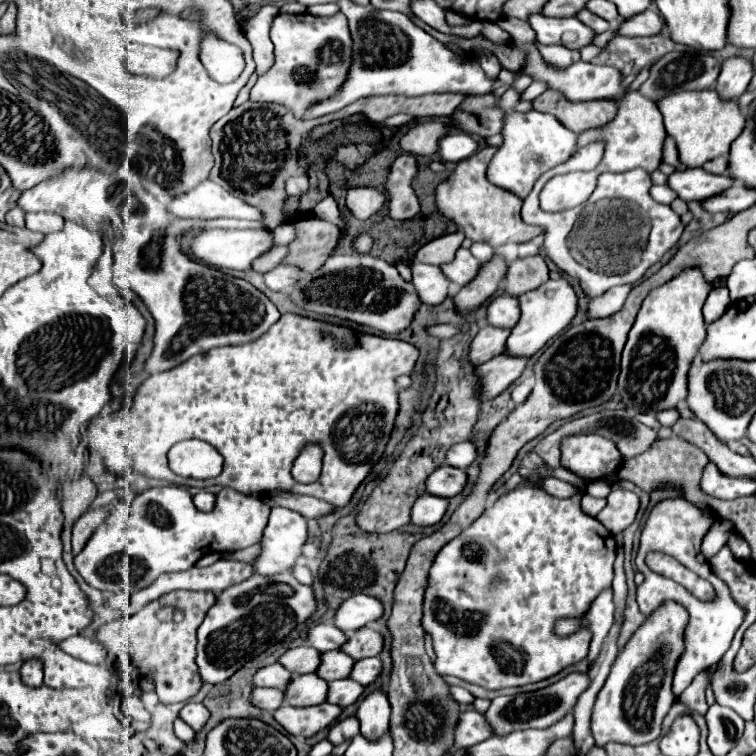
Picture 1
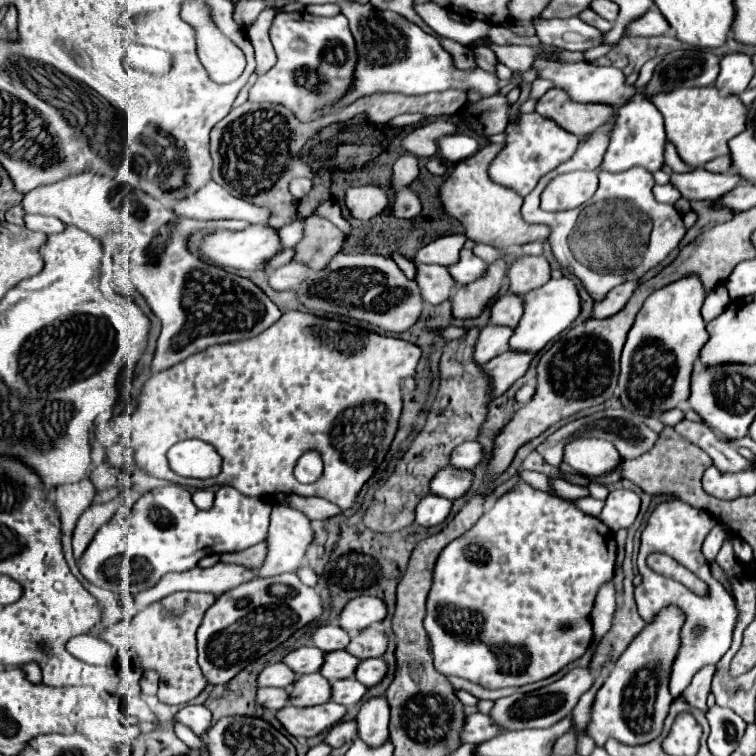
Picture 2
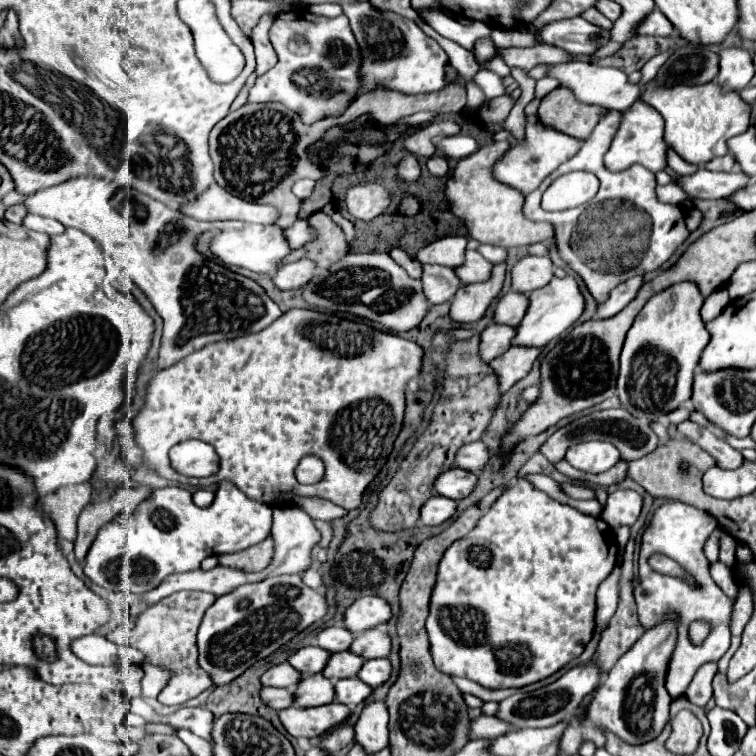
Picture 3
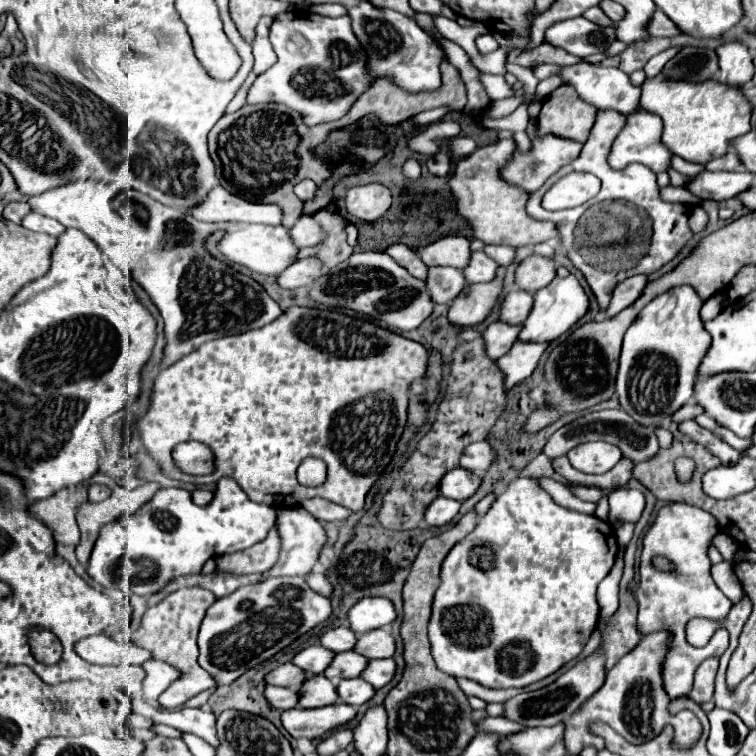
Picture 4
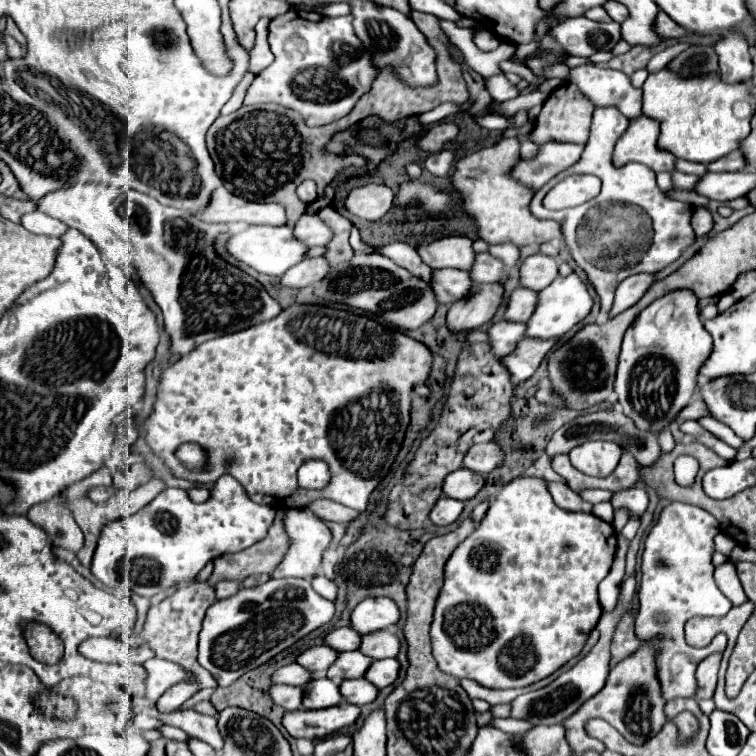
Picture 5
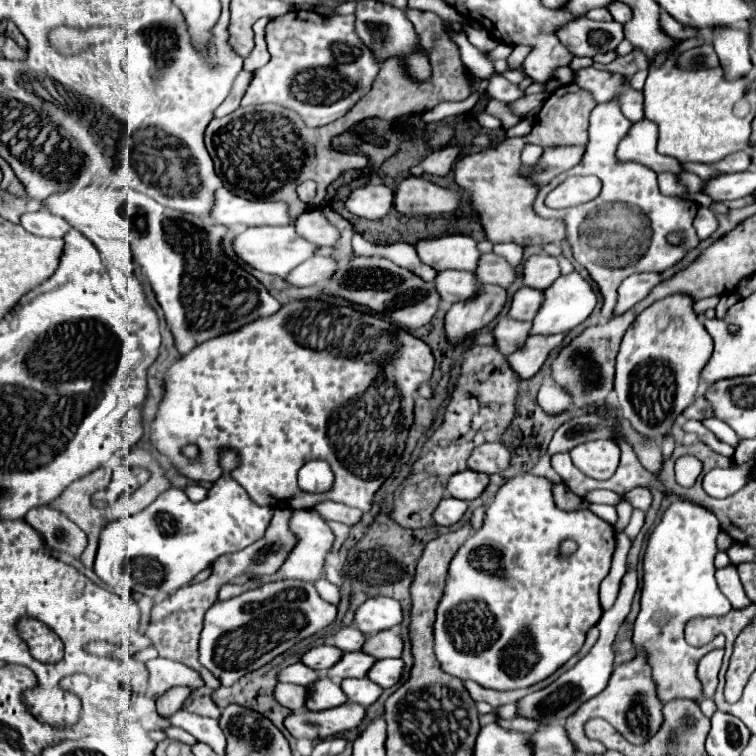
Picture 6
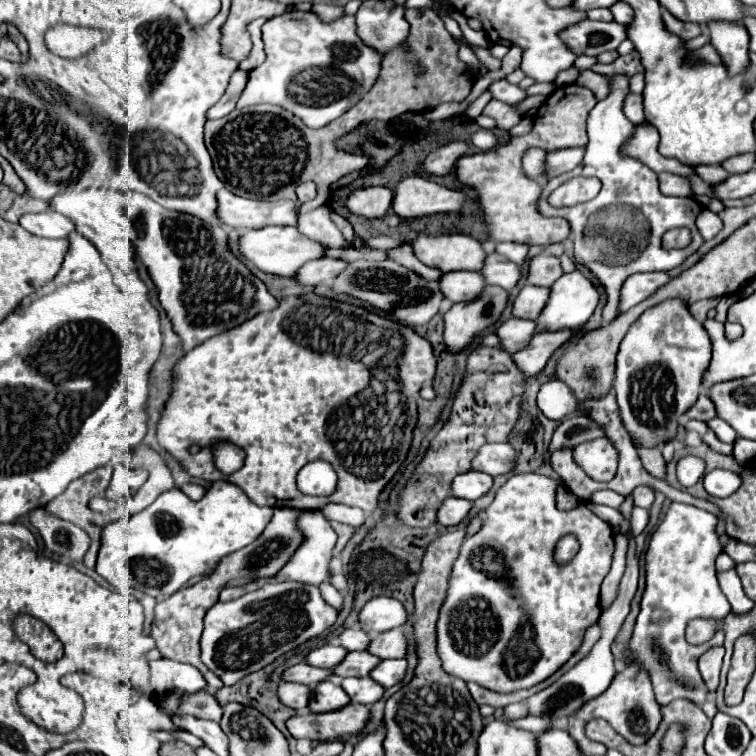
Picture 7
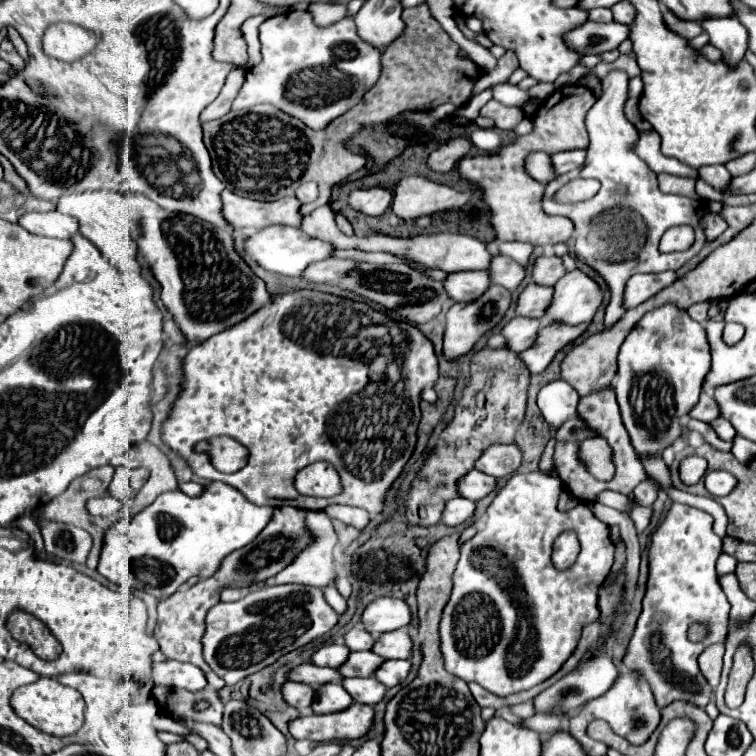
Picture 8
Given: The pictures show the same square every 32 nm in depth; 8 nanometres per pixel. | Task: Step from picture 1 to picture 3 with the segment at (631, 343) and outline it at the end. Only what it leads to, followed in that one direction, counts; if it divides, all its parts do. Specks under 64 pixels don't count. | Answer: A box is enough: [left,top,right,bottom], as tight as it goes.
[618,284,710,422]

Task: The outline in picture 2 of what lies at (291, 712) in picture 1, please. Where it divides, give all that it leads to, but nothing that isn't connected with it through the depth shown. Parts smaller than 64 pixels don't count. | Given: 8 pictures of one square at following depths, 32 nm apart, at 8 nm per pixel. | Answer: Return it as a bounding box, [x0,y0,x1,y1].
[278,704,346,738]

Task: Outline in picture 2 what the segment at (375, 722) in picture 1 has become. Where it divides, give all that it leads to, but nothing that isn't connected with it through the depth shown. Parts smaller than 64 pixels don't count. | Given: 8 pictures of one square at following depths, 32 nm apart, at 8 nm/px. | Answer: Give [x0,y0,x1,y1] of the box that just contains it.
[358,698,390,748]

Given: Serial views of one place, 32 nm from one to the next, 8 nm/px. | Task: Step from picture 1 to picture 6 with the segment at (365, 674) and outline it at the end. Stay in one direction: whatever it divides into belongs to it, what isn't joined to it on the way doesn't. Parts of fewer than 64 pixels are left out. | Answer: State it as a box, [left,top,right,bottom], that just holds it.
[368,660,404,688]

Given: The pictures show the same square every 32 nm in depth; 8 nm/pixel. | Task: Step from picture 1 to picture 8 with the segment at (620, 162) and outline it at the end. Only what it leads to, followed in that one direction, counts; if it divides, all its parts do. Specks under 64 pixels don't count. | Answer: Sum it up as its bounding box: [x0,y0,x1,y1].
[636,132,698,180]

